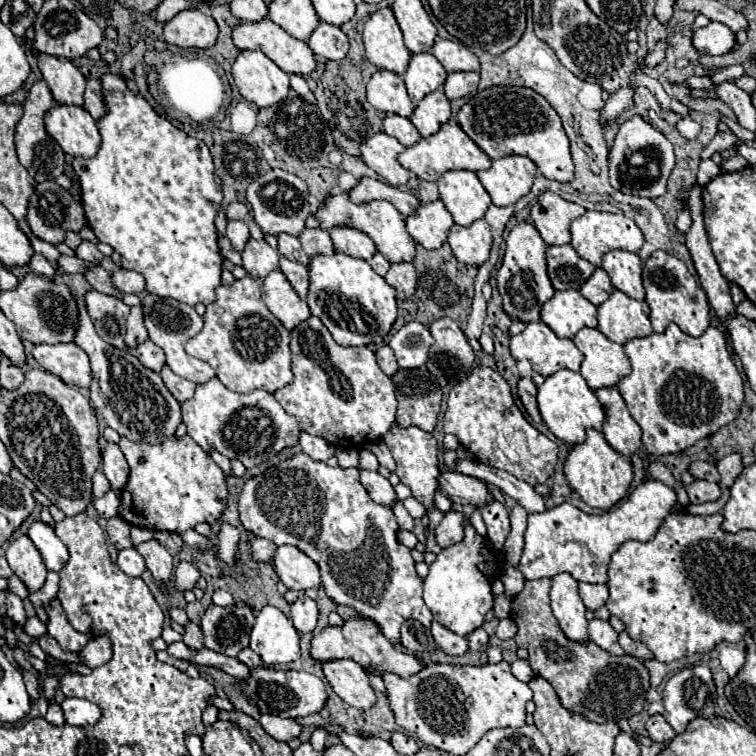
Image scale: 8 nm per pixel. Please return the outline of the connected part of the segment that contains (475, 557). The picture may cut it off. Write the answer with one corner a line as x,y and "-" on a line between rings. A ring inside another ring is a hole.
465,516
463,528
465,538
459,544
441,550
437,554
437,560
429,566
429,576
425,578
423,590
423,600
427,608
433,612
435,622
453,630
457,636
467,636
469,632
479,628
483,624
485,614
493,608
491,580
479,570
477,564
495,564
499,560
499,554
487,546
485,536
475,532
469,516

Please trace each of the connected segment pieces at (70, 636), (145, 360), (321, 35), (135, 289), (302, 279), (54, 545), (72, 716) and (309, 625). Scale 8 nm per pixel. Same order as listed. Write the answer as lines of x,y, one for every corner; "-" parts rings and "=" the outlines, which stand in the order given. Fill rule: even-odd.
53,598
49,606
45,608
49,620
47,620
47,634
59,642
59,646
65,652
81,652
85,644
91,640
91,632
77,632
71,622
65,616
65,610
59,602
59,598
=
145,340
145,342
139,344
137,348
133,348
131,354
137,356
143,366
147,366
147,368
151,368
151,370
155,370
155,372
159,372
159,370
163,368
163,364
165,364
163,350
161,350
155,342
151,342
151,340
=
321,22
317,26
307,44
315,52
315,56
325,56
327,60
343,60
349,52
347,34
339,26
327,22
=
119,268
117,272
113,272
113,284
121,294
141,294
145,290
145,280
139,272
131,272
131,270
123,270
=
279,256
279,270
285,274
285,278
291,282
291,286
295,288
295,292
303,300
307,296
307,286
309,286
307,266
303,266
299,262
293,262
293,260
285,258
285,256
=
37,520
31,524
27,536
33,540
33,544
39,548
47,570
55,570
59,572
63,568
63,564
69,560
69,552
67,546
61,542
61,538
55,534
53,526
=
65,698
61,708
65,712
65,722
71,726
93,726
101,718
99,706
83,698
=
301,592
297,602
291,604
291,620
293,620
295,628
297,628
297,632
299,634
313,632
315,626
317,626
317,618
319,618
317,602

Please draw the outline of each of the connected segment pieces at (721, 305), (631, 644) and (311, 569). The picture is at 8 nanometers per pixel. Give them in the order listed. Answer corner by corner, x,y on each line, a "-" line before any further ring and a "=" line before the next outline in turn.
693,186
689,196
693,226
685,234
685,244
689,248
691,260
695,264
695,270
699,274
701,286
707,292
707,298
711,306
715,308
719,320
725,320
727,316
735,314
735,304
729,292
729,280
721,274
719,264
711,252
705,228
703,228
703,202
701,202
701,186
=
625,630
619,634
619,644
621,644
621,648
625,650
625,654
631,654
631,656
635,656
635,658
639,658
639,660
649,660
649,658
653,658
653,652
651,652
643,642
633,640
=
279,546
273,564
281,582
291,590
307,590
321,586
319,566
297,546

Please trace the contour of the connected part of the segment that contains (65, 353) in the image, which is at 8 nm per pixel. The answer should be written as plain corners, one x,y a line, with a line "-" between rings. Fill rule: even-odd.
73,342
37,344
31,354
47,372
59,376
69,386
89,388
93,382
89,356

